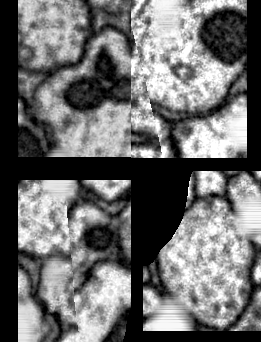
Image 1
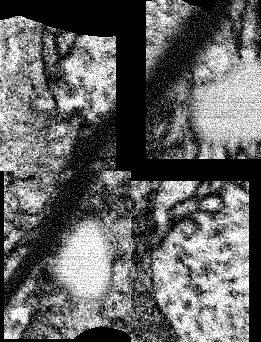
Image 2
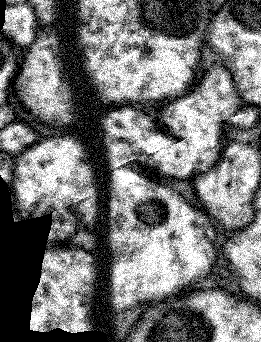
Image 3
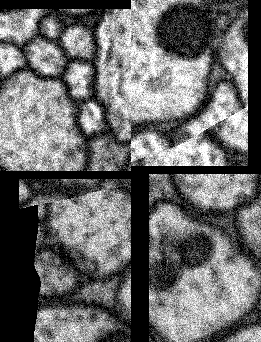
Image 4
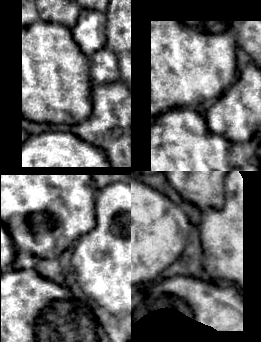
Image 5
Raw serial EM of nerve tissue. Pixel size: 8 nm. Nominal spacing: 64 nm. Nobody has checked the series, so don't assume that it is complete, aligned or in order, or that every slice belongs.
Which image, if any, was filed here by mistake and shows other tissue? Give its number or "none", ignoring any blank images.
2

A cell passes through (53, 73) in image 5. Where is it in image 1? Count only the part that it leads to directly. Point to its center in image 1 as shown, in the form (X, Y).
(205, 256)

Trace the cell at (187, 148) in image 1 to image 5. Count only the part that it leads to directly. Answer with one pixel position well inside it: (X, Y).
(240, 114)

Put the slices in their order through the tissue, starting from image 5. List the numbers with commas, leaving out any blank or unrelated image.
5, 3, 4, 1

